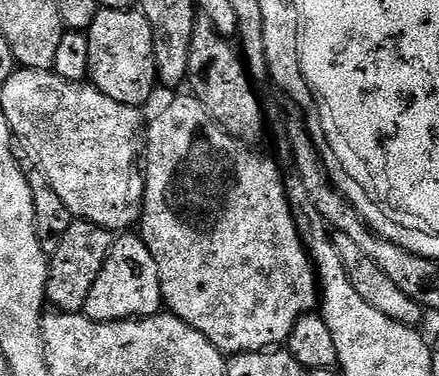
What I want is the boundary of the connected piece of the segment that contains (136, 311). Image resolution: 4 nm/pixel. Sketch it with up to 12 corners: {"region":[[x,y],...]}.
{"region":[[117,234],[82,314],[159,315],[158,265],[139,234]]}

